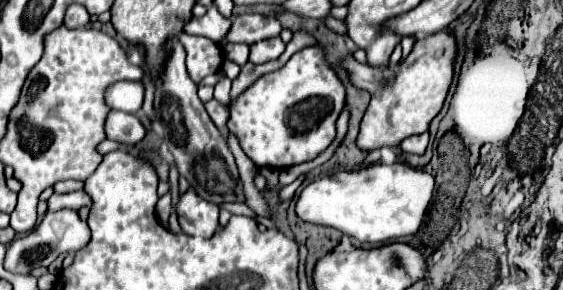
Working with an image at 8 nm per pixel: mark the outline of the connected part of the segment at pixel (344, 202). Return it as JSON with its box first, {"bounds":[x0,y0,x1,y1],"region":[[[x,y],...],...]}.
{"bounds":[294,164,434,244],"region":[[[370,164],[352,170],[340,170],[304,186],[296,198],[294,212],[300,220],[316,226],[328,226],[360,242],[380,244],[416,234],[432,202],[434,176],[408,164]]]}

